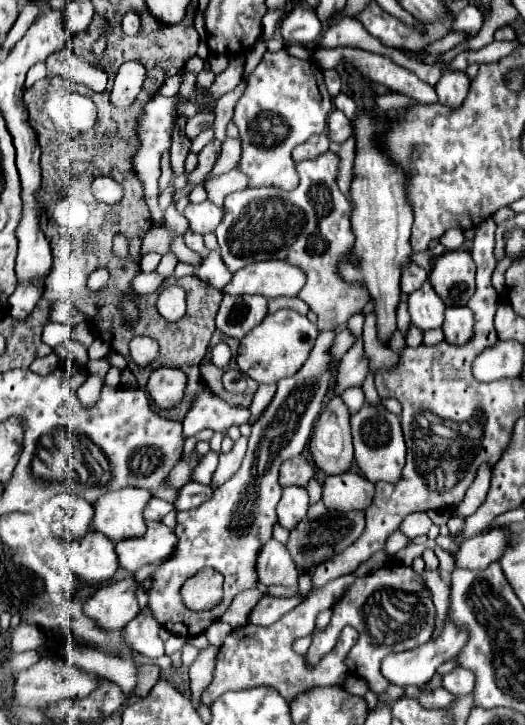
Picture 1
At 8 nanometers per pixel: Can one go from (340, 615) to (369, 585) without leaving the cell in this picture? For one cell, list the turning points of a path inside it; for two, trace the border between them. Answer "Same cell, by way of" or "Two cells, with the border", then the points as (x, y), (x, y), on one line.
Same cell, by way of (358, 600)

